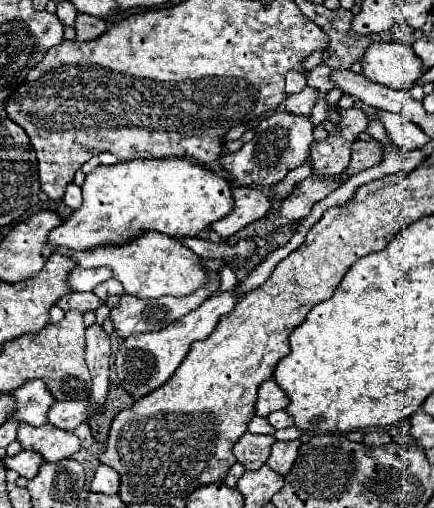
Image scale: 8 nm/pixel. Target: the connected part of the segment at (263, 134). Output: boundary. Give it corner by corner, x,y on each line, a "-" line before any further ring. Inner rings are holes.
278,109
259,120
256,137
250,143
244,143
236,153
224,153
220,157
220,165
230,173
228,181
234,187
266,187
282,181
288,171
302,165
308,157
312,141
312,123
308,117
296,117

